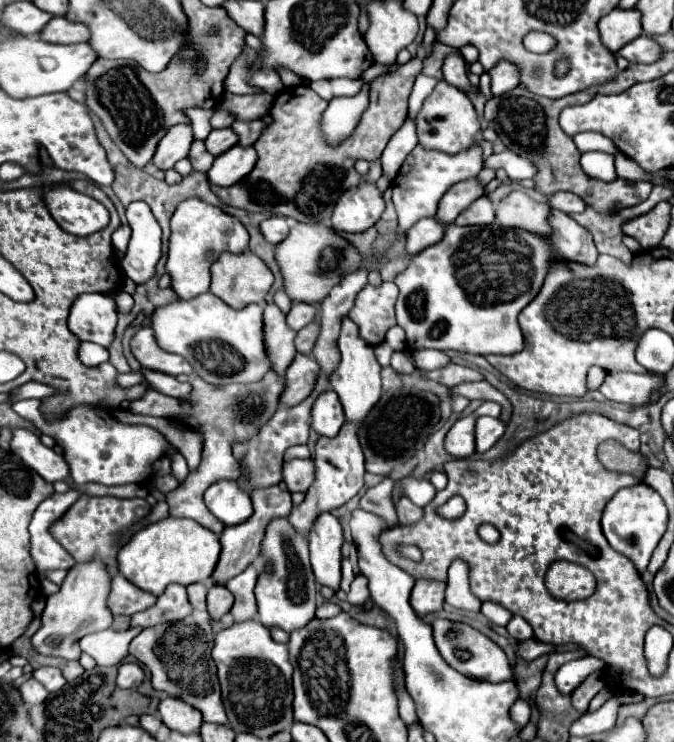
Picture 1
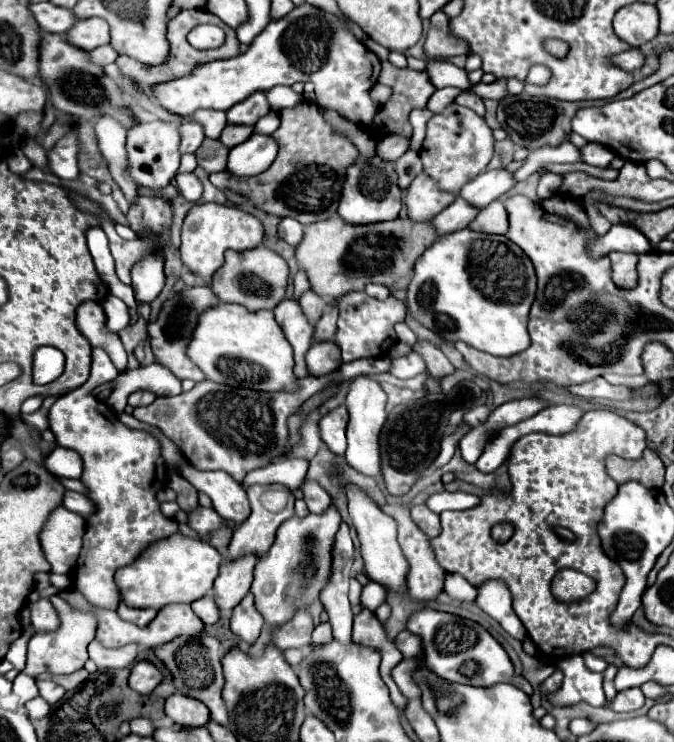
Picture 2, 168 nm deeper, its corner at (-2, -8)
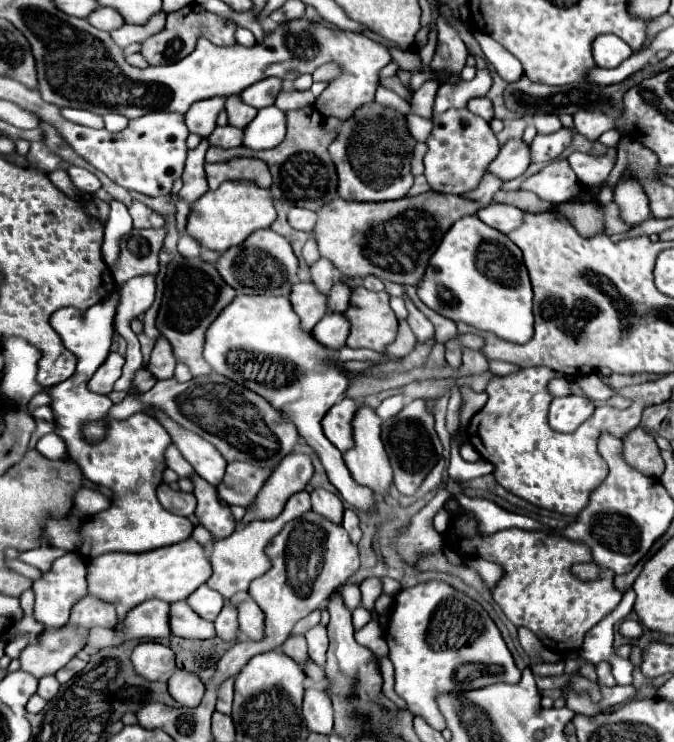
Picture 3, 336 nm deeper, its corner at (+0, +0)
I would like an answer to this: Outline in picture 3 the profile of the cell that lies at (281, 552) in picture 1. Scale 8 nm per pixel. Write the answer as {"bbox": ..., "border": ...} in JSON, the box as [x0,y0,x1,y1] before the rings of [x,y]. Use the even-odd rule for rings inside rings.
{"bbox":[281,635,309,663],"border":[[[289,635],[285,639],[285,643],[281,645],[281,651],[285,655],[289,655],[291,659],[295,659],[297,663],[305,663],[309,659],[309,655],[307,655],[307,643],[305,643],[303,635]]]}

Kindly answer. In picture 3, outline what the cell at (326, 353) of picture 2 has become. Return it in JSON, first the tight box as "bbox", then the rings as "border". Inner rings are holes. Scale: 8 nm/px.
{"bbox":[311,313,349,349],"border":[[[327,313],[313,329],[311,333],[315,337],[317,343],[321,343],[327,349],[341,349],[345,347],[345,339],[349,335],[349,327],[347,327],[347,319],[343,319],[343,315],[335,315],[335,313]]]}

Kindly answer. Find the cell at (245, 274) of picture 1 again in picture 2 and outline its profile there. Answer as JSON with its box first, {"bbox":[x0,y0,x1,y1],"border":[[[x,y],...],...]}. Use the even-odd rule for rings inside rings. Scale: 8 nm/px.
{"bbox":[211,245,289,311],"border":[[[259,245],[249,251],[227,251],[225,263],[213,273],[211,289],[223,303],[239,303],[249,311],[259,309],[275,309],[277,303],[285,297],[289,279],[289,265],[281,255],[275,255],[269,247]]]}

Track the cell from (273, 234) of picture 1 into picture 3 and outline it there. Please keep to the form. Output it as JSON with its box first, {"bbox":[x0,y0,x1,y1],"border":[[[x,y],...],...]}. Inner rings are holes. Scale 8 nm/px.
{"bbox":[287,207,315,231],"border":[[[293,207],[289,213],[287,213],[287,221],[293,229],[299,229],[299,231],[311,231],[313,225],[315,225],[315,213],[313,211],[307,211],[307,209],[299,209],[299,207]]]}

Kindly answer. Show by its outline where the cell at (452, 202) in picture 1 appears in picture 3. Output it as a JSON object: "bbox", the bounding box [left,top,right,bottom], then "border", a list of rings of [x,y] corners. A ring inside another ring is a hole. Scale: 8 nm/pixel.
{"bbox":[487,141,529,181],"border":[[[507,141],[499,155],[489,163],[487,173],[497,175],[501,181],[511,181],[525,173],[529,165],[529,145],[519,141]]]}

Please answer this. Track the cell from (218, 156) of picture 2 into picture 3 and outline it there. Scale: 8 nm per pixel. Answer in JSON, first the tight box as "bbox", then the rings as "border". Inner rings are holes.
{"bbox":[207,127,243,149],"border":[[[215,127],[215,131],[207,137],[211,147],[221,147],[221,149],[231,149],[231,147],[239,147],[241,139],[243,139],[243,129],[235,129],[235,127]]]}

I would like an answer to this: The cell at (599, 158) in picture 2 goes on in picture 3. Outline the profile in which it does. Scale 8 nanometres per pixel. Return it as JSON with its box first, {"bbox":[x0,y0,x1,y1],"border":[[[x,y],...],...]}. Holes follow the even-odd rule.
{"bbox":[531,129,573,163],"border":[[[559,129],[551,135],[537,135],[531,143],[531,163],[537,161],[553,161],[573,143],[573,131],[571,129]]]}

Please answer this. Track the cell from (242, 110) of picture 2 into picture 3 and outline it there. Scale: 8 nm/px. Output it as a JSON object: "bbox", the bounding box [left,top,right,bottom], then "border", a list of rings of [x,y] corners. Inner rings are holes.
{"bbox":[239,79,283,109],"border":[[[263,79],[259,83],[253,83],[251,87],[247,87],[247,91],[243,91],[239,97],[243,103],[255,107],[255,109],[263,109],[275,103],[275,97],[279,95],[279,87],[283,85],[281,79]]]}

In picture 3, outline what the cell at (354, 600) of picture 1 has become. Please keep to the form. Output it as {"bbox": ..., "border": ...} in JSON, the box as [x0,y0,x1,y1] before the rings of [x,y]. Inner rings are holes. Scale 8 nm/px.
{"bbox":[353,607,371,631],"border":[[[357,607],[353,611],[353,627],[355,627],[355,631],[359,631],[361,627],[365,627],[369,621],[371,621],[371,613],[365,607]]]}

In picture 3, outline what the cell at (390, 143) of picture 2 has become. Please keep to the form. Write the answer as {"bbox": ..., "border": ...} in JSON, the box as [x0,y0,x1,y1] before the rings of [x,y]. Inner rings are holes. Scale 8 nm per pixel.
{"bbox":[407,115,431,141],"border":[[[407,115],[407,129],[417,141],[425,141],[431,131],[431,119],[421,119],[417,115]]]}

